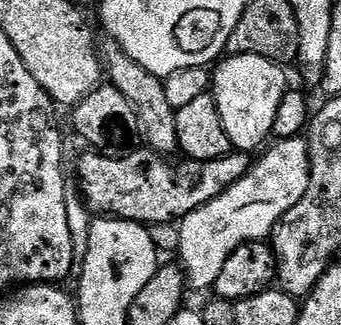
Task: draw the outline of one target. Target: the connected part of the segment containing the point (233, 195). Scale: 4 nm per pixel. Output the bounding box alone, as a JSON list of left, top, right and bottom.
[178,136,312,292]

